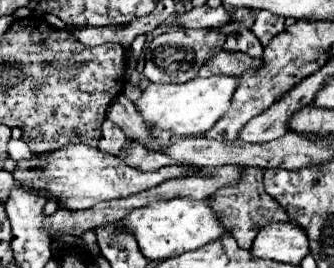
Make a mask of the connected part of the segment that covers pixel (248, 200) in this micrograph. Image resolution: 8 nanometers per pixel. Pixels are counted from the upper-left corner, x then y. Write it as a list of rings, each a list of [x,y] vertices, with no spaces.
[[[259,167],[245,169],[245,177],[233,187],[219,189],[209,199],[209,205],[217,213],[221,225],[237,239],[237,245],[245,247],[245,249],[251,249],[251,243],[253,243],[257,231],[261,229],[261,223],[269,223],[269,221],[291,221],[291,223],[295,223],[293,219],[289,219],[289,215],[283,211],[283,207],[273,197],[269,197],[265,193],[265,189],[263,189],[263,169],[259,169]]]

